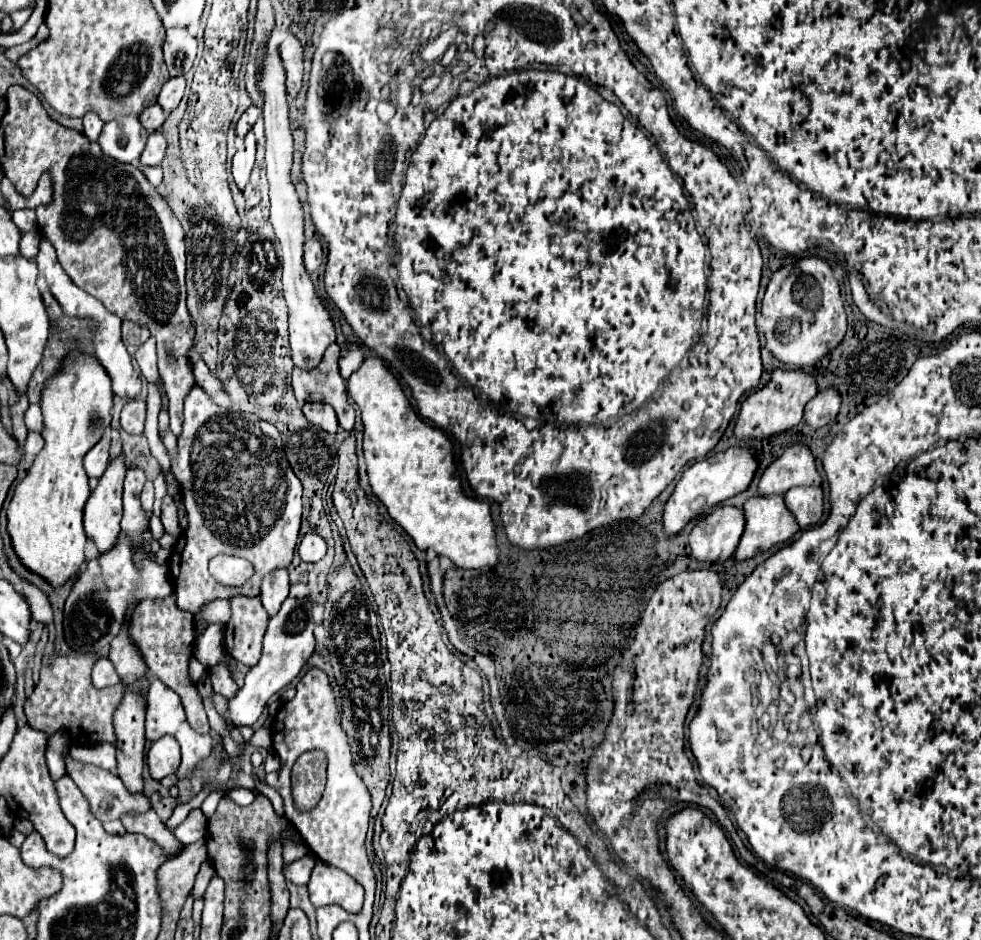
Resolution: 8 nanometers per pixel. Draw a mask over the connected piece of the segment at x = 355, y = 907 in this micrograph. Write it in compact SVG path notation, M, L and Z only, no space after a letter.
M318 860L312 870L308 892L310 892L310 902L314 906L340 904L348 912L358 912L364 902L362 886L346 872L328 866L322 860Z

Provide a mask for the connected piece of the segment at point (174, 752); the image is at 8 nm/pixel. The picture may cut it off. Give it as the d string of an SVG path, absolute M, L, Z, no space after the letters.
M162 736L152 742L146 754L148 770L154 780L162 780L168 774L174 774L180 764L180 746L172 736Z

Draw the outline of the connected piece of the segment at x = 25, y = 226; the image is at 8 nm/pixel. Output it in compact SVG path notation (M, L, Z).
M24 208L24 210L12 212L12 220L14 220L14 224L16 224L22 232L36 230L36 214L34 214L32 208Z

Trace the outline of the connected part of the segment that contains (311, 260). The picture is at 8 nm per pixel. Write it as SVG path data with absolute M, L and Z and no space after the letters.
M306 240L304 244L304 266L306 272L312 274L314 270L318 270L322 264L322 244L318 240Z

